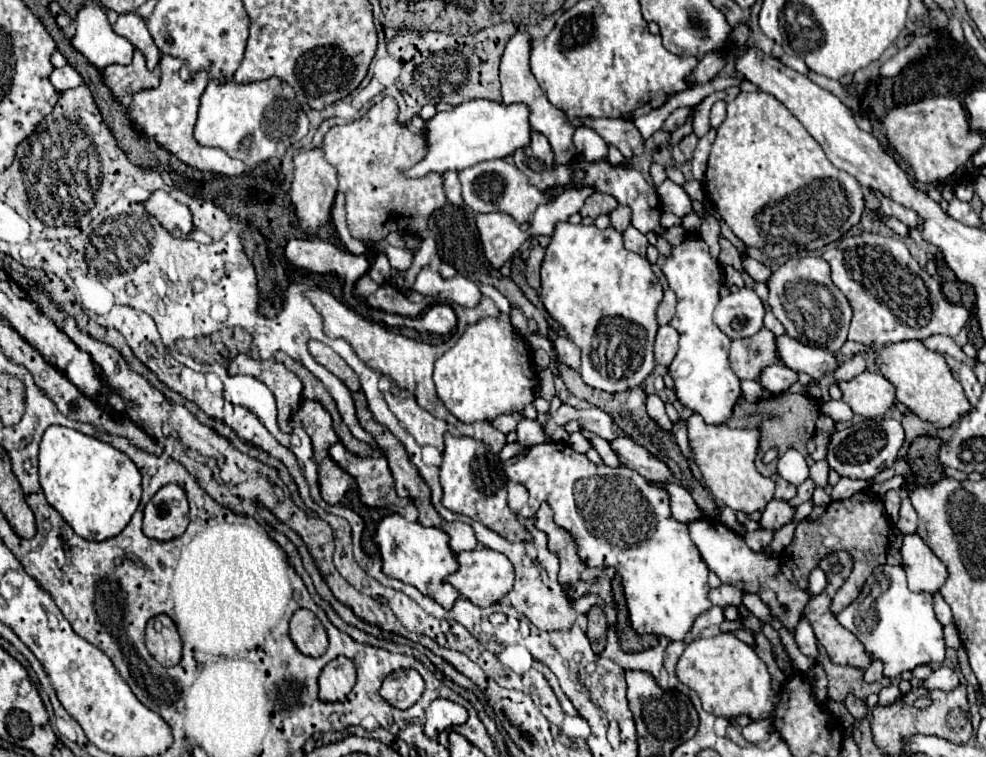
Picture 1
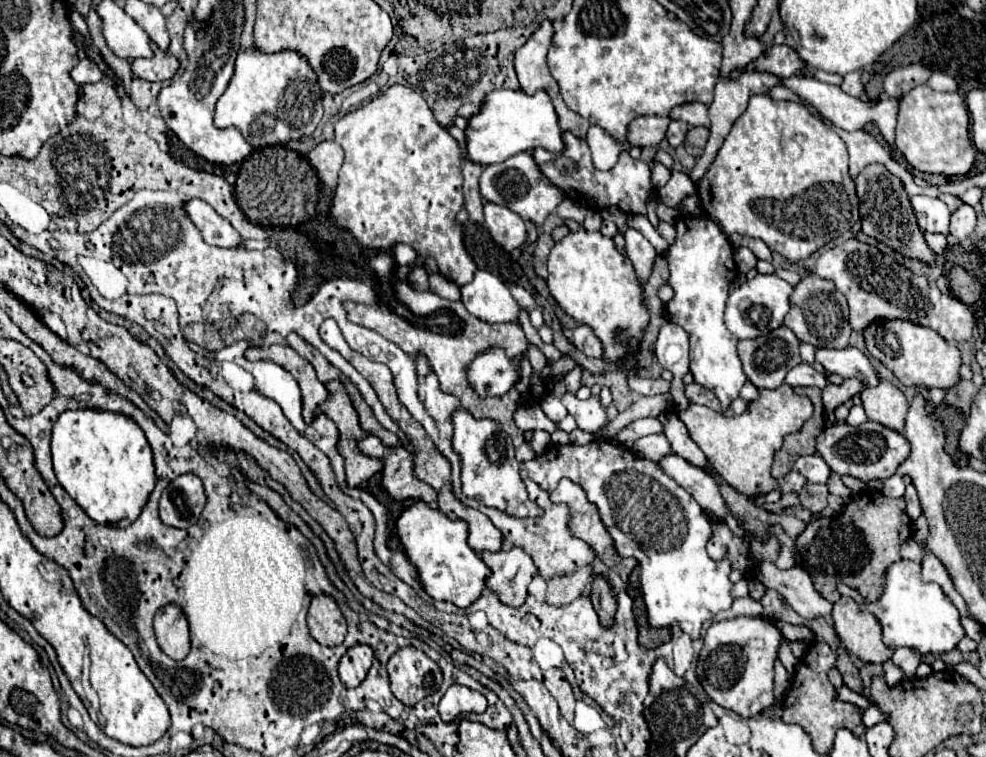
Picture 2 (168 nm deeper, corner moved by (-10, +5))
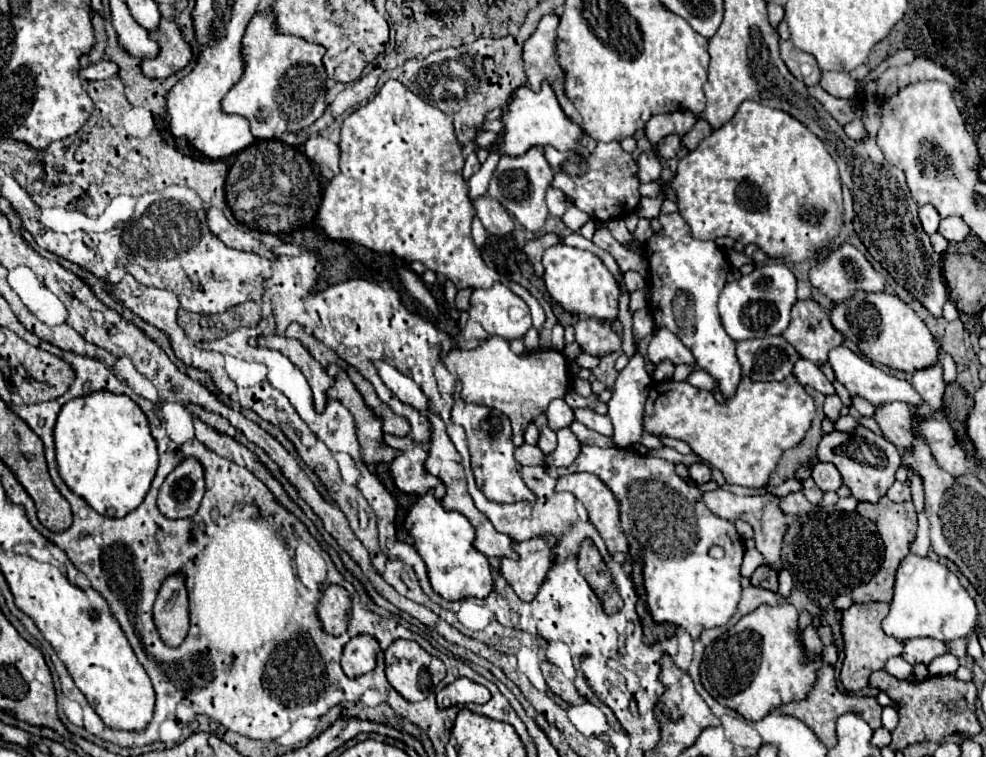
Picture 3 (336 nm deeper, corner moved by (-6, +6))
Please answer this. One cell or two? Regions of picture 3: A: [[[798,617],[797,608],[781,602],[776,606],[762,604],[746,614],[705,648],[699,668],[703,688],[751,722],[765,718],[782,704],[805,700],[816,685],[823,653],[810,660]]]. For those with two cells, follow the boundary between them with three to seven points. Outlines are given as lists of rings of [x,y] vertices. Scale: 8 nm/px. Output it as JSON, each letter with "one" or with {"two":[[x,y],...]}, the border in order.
{"A":"one"}

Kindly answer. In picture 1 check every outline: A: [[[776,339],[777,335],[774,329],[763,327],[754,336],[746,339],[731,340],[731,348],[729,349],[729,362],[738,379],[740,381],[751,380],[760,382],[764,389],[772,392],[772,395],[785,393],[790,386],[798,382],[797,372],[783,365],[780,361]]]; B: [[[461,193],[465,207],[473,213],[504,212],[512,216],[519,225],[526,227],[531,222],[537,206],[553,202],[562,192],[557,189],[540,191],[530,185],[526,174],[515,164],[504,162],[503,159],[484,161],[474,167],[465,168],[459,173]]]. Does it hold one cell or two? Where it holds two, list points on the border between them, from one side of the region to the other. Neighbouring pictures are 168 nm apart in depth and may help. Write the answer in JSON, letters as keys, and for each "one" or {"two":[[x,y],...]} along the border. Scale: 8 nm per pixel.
{"A":{"two":[[782,365],[769,365],[759,375],[759,381]]},"B":"one"}

